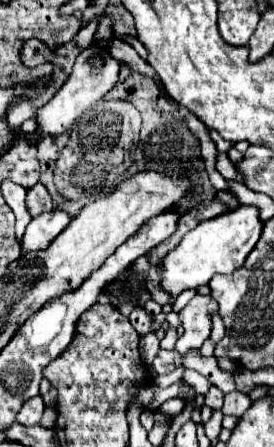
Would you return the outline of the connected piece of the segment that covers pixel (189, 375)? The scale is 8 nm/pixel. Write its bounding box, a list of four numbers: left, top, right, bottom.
[183,369,211,395]

